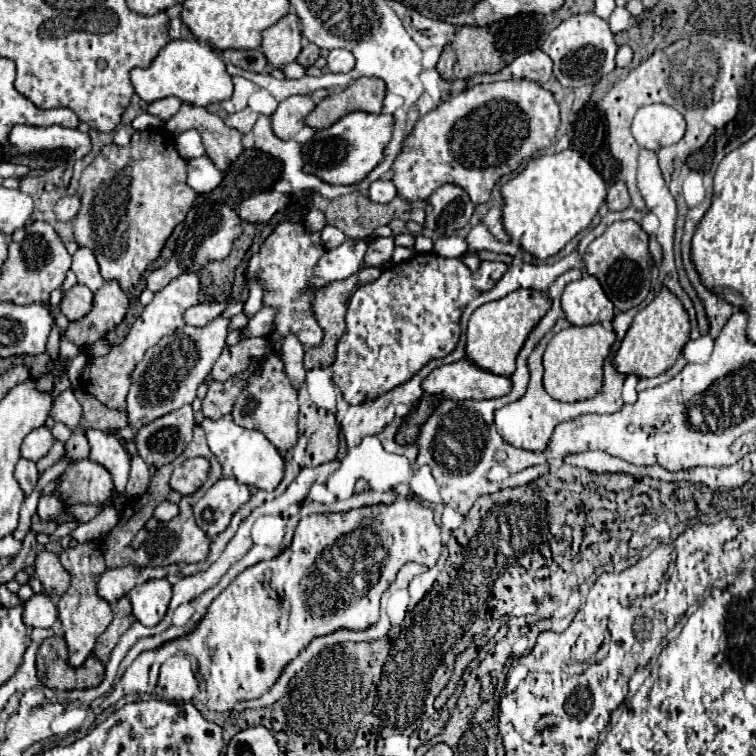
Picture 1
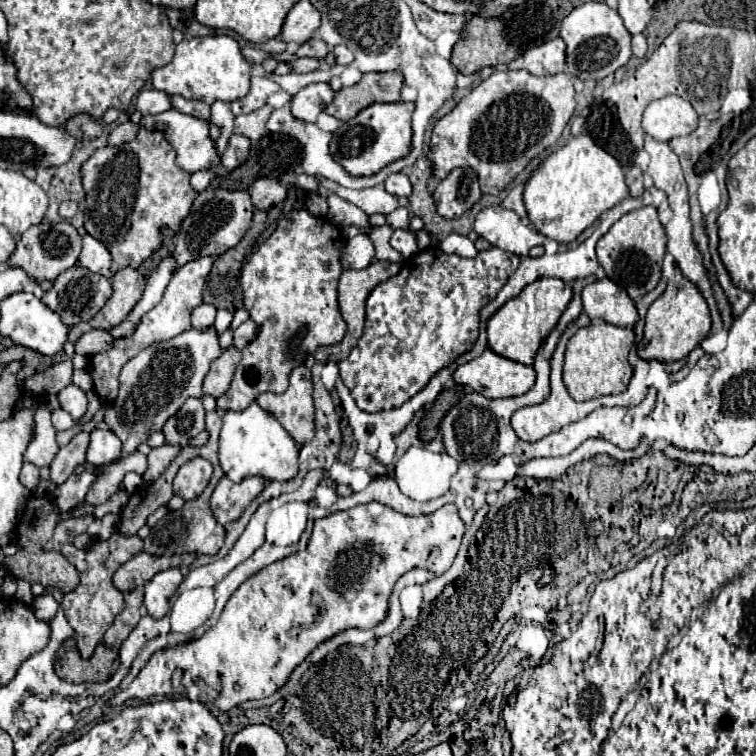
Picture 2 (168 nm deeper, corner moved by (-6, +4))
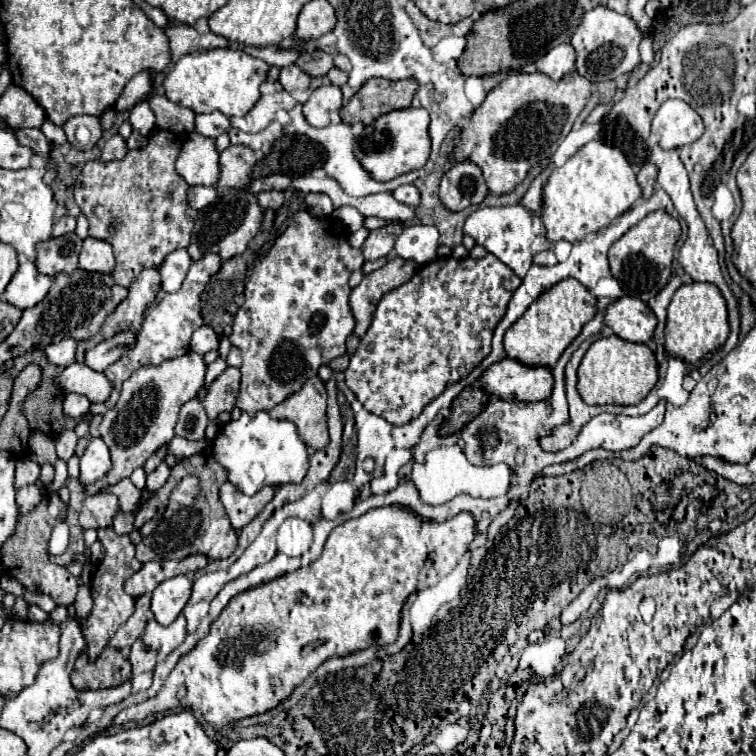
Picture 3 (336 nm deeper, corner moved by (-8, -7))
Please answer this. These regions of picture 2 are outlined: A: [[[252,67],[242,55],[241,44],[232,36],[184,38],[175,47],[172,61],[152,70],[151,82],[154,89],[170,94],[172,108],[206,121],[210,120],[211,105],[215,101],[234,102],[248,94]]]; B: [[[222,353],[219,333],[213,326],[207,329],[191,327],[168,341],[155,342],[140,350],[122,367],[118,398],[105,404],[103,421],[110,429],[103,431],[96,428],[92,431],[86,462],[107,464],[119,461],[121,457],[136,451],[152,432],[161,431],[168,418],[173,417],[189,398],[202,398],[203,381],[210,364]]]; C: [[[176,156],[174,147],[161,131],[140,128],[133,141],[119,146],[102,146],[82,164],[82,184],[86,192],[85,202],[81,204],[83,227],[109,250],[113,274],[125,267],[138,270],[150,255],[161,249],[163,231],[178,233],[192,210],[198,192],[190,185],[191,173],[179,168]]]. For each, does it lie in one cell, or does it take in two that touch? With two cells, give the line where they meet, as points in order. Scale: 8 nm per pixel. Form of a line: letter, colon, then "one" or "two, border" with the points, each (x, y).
A: two, border (170, 95), (178, 94), (188, 99), (203, 100), (210, 105)
B: two, border (109, 430), (121, 442), (121, 456)
C: one

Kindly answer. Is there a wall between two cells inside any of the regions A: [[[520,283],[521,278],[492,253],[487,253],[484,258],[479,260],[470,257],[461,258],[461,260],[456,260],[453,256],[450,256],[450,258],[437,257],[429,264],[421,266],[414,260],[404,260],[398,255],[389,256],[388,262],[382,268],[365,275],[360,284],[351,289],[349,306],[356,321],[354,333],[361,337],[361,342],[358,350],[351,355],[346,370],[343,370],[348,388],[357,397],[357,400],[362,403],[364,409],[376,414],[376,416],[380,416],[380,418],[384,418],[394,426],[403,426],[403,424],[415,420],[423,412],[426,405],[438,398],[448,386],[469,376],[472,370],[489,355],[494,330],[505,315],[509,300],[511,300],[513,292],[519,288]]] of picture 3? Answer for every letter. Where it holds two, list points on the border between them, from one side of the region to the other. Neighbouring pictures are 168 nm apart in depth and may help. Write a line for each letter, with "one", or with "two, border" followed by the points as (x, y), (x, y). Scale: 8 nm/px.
A: two, border (420, 266), (404, 283), (390, 289), (377, 302), (371, 321), (361, 337)

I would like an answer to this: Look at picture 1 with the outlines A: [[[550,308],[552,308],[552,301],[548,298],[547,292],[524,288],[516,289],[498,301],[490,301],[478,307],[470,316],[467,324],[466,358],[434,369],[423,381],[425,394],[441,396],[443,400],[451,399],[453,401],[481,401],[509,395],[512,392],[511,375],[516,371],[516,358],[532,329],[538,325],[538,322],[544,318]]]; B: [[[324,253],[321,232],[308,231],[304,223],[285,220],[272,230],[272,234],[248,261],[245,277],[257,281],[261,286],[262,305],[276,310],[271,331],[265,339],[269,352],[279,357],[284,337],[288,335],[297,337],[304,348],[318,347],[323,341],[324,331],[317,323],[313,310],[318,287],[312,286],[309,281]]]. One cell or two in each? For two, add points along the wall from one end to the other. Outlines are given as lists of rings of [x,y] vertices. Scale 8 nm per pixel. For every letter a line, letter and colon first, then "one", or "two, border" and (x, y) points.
A: two, border (466, 358), (469, 358), (485, 370), (510, 377)
B: one

